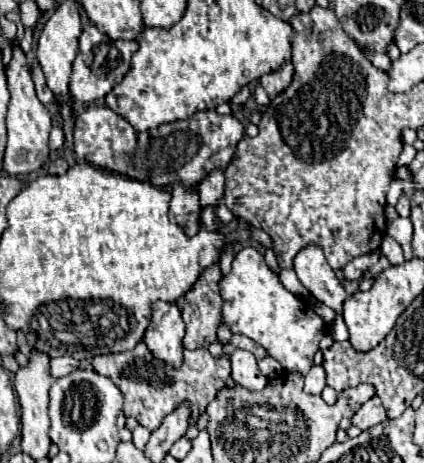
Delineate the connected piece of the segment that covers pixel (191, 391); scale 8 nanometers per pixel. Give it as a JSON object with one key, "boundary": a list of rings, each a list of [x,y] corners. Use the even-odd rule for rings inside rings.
{"boundary":[[[138,343],[136,349],[126,353],[110,353],[100,355],[92,359],[94,369],[112,379],[112,383],[122,391],[124,395],[124,415],[134,417],[142,427],[148,431],[154,431],[160,427],[162,419],[182,401],[190,401],[192,405],[192,419],[190,425],[196,423],[202,409],[206,409],[208,401],[216,397],[216,393],[226,387],[226,379],[230,377],[230,357],[212,357],[208,349],[194,349],[184,351],[184,363],[180,369],[162,369],[162,363],[158,363],[148,347],[144,343]]]}

